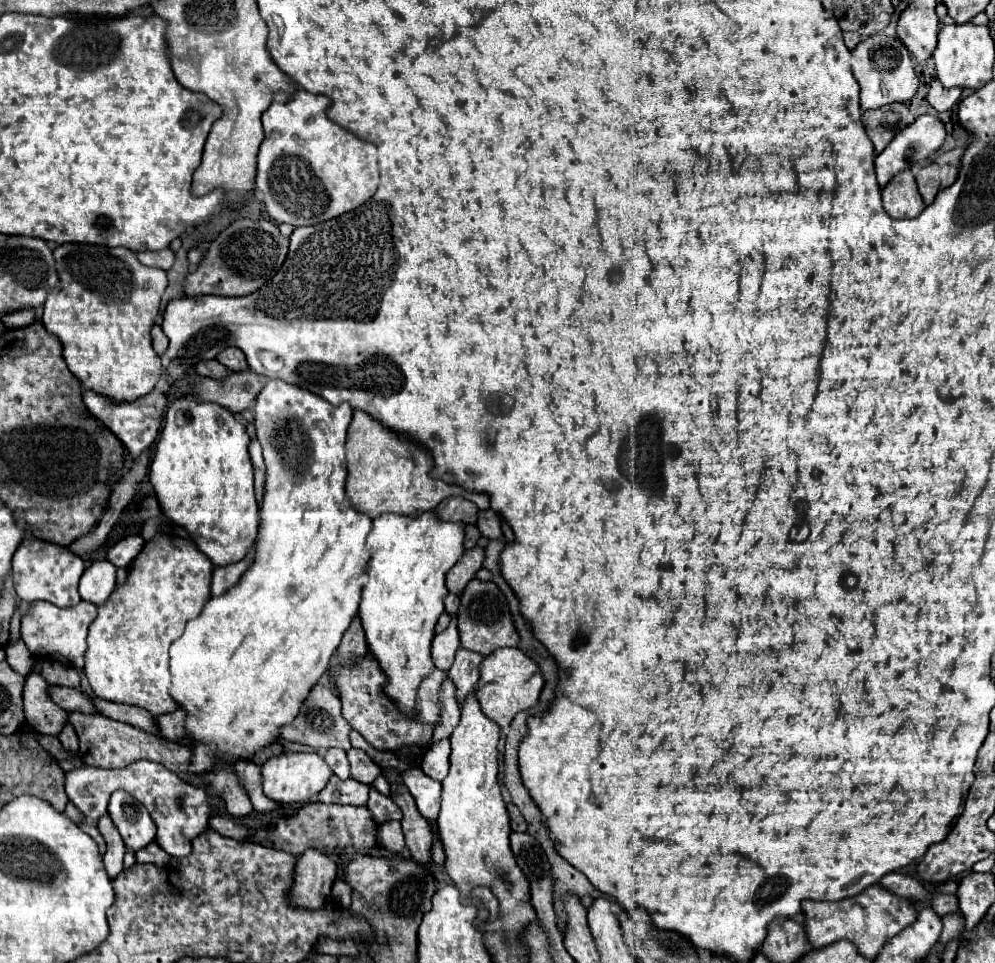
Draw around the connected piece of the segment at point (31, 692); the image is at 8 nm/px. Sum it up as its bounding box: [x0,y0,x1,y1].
[24,674,68,734]

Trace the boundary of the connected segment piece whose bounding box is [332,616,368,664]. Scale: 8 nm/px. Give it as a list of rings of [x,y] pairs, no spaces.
[[[356,616],[350,624],[350,628],[344,632],[344,638],[338,646],[338,656],[332,660],[334,662],[342,662],[342,658],[354,658],[354,654],[364,654],[368,650],[366,644],[366,634],[360,622],[360,616]]]

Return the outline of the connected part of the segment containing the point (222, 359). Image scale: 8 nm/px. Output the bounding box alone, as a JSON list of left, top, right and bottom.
[216,348,248,372]

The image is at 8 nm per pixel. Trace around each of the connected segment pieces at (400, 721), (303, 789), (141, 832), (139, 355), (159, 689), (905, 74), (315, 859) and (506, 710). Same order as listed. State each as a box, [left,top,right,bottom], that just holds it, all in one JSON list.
[[326,652,434,752],[262,752,332,804],[108,790,156,850],[42,244,168,400],[84,534,214,716],[852,34,918,110],[292,848,338,908],[476,648,544,728]]

